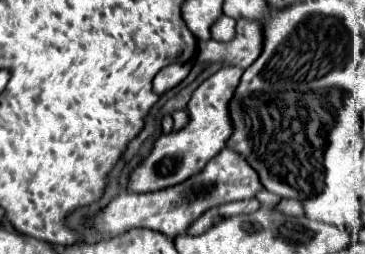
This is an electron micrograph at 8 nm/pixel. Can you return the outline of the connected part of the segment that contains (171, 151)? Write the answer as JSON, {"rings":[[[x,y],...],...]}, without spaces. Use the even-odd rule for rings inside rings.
{"rings":[[[223,67],[209,79],[205,79],[195,91],[189,101],[189,123],[175,133],[161,135],[155,141],[155,147],[151,149],[149,157],[143,159],[129,175],[127,189],[133,193],[147,193],[147,191],[159,191],[163,187],[177,185],[191,175],[199,173],[209,159],[213,159],[229,139],[231,123],[229,123],[229,111],[227,103],[233,97],[235,87],[239,85],[239,79],[243,75],[243,69],[239,67]]]}

